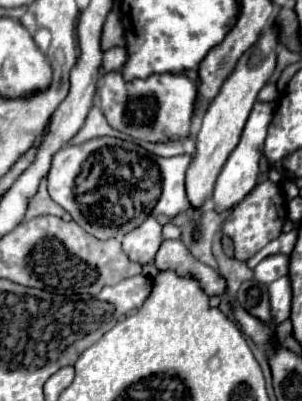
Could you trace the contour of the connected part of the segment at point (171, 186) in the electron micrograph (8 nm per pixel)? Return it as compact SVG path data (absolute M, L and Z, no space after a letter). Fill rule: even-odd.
M108 136L92 138L80 146L64 146L58 154L54 154L48 174L48 192L50 198L70 212L72 220L88 234L108 240L134 230L148 218L148 214L166 214L174 218L176 214L190 210L184 192L184 174L188 164L190 156L186 154L160 158L134 142L122 142ZM88 156L96 160L90 162L90 182L76 182Z

